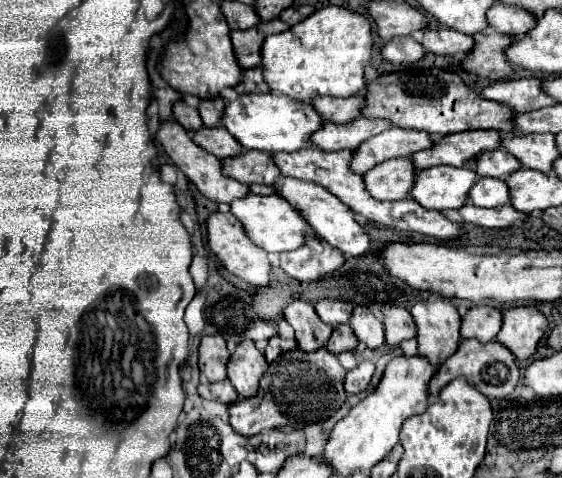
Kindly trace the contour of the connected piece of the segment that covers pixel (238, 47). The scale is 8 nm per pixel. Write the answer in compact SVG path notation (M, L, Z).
M271 20L269 24L259 22L257 26L249 28L249 30L235 30L231 32L231 42L233 42L233 52L237 56L237 62L241 68L253 68L259 66L261 62L261 44L265 40L265 36L269 34L277 34L277 32L285 32L291 26L277 20Z

